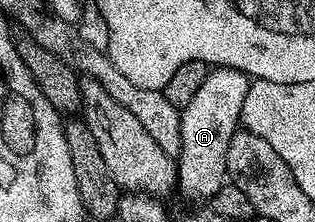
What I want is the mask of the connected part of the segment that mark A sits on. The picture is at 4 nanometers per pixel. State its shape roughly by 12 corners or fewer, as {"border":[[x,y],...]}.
{"border":[[211,68],[181,112],[177,190],[204,203],[227,184],[251,80]]}

